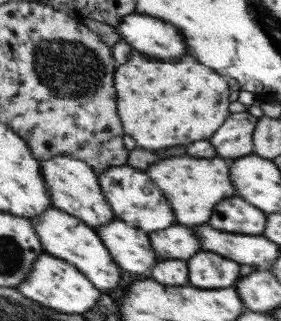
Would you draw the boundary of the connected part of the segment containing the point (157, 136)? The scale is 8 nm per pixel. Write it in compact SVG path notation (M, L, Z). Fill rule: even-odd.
M132 52L126 63L118 66L115 75L118 113L127 128L126 134L133 136L139 147L150 151L209 140L230 115L231 90L227 80L191 54L163 62L149 60L141 54Z

